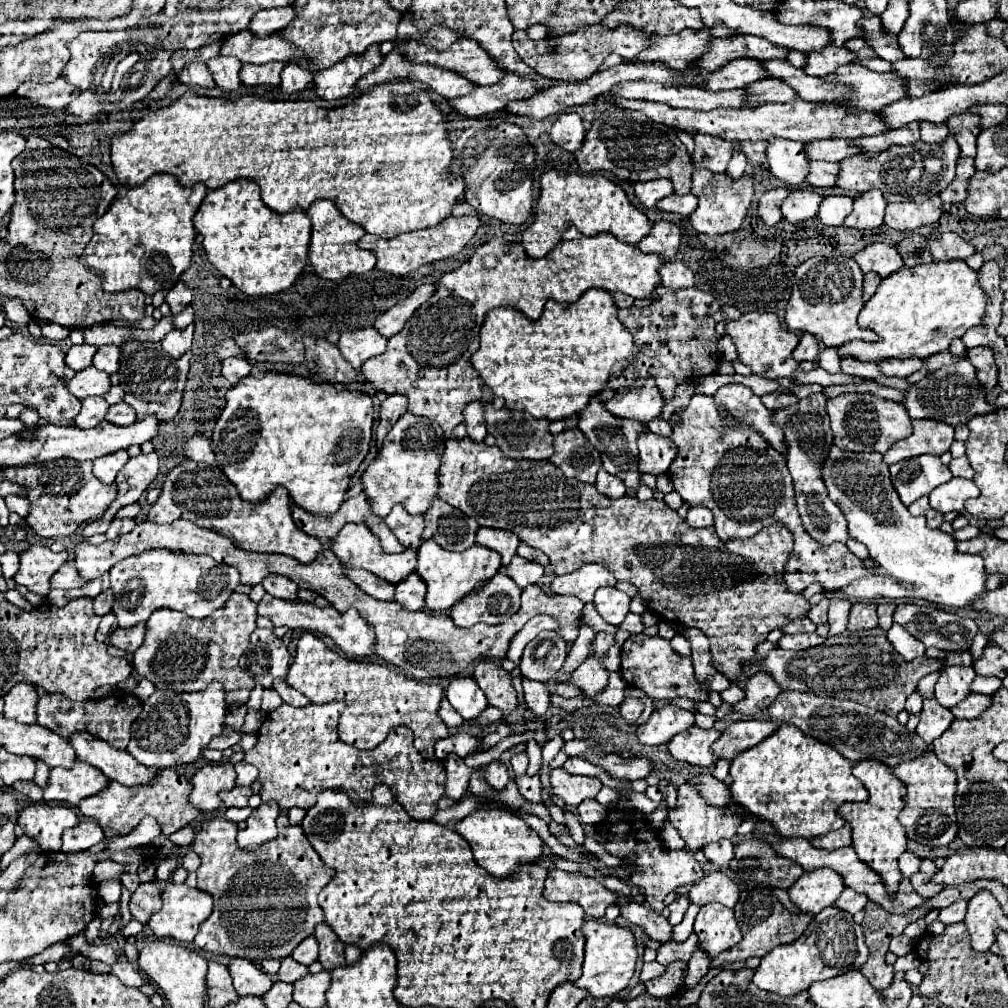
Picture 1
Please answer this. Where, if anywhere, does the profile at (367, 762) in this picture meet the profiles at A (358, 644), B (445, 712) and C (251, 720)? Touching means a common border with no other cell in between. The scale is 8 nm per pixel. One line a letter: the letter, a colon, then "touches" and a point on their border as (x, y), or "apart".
A: apart
B: apart
C: touches (261, 724)

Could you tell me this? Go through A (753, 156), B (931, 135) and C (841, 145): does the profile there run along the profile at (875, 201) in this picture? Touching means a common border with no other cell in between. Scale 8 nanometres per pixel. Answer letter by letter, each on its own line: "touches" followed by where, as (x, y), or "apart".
A: apart
B: apart
C: apart

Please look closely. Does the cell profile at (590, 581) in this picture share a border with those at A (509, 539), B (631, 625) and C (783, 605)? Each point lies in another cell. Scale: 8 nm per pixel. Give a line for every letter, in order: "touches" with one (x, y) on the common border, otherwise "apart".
A: apart
B: apart
C: touches (592, 563)

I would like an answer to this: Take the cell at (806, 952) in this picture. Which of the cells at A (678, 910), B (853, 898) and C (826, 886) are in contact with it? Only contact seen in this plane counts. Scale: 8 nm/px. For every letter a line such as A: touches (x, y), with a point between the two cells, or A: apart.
A: apart
B: touches (843, 910)
C: touches (823, 908)

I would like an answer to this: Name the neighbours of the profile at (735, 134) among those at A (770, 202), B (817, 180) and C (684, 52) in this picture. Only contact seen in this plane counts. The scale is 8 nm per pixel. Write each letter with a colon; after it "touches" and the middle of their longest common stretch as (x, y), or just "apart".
A: apart
B: apart
C: apart

